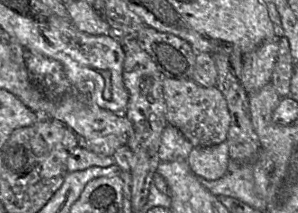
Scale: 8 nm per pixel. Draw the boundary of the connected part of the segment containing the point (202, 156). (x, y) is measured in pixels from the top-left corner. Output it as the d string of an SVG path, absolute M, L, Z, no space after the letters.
M226 142L208 147L194 147L186 161L199 178L217 180L228 171L231 162L229 147Z

